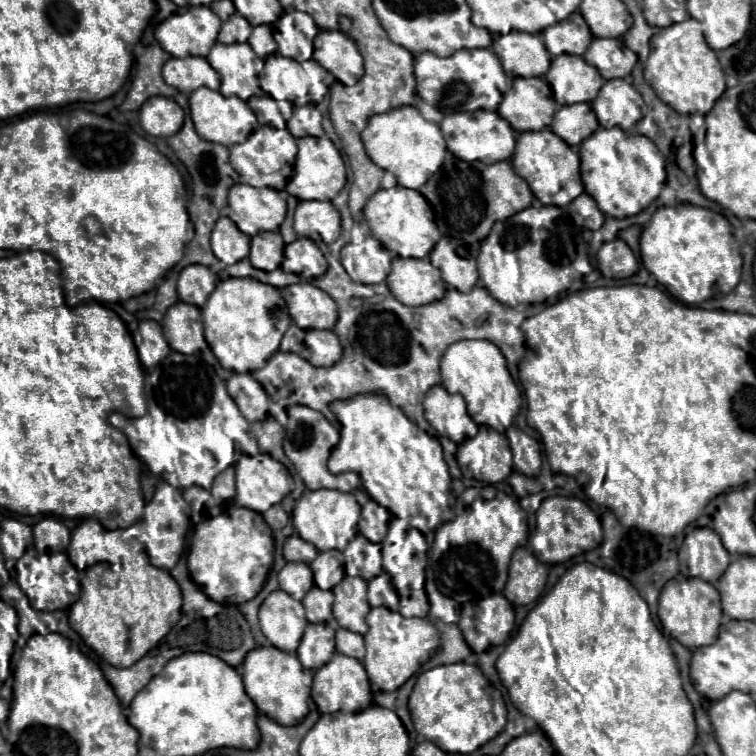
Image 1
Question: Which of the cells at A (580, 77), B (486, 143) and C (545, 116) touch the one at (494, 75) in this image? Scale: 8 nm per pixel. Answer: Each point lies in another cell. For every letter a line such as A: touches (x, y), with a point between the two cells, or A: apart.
A: apart
B: touches (471, 111)
C: touches (503, 96)

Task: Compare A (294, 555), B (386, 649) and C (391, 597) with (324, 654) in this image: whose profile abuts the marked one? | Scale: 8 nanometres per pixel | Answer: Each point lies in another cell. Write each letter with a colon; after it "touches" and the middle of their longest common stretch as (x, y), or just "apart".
A: apart
B: apart
C: apart

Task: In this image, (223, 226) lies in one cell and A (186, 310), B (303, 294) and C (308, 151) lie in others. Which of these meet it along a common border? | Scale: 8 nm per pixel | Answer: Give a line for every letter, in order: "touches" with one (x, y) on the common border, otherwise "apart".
A: apart
B: apart
C: apart

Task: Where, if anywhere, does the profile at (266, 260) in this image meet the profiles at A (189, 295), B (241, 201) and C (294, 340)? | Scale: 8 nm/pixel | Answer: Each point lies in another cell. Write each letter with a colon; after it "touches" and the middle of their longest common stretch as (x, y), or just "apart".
A: apart
B: touches (264, 230)
C: apart

